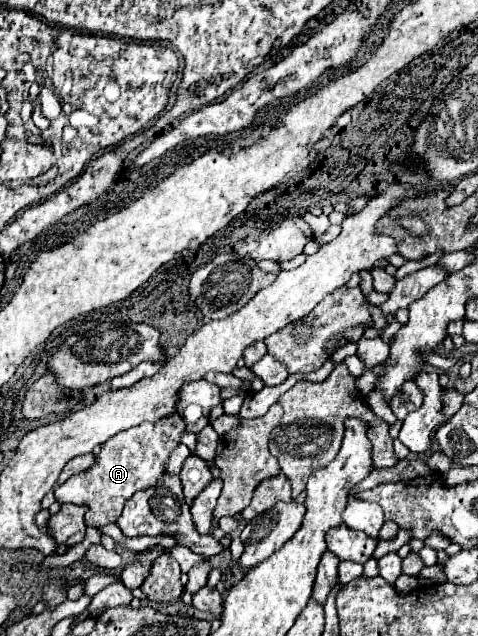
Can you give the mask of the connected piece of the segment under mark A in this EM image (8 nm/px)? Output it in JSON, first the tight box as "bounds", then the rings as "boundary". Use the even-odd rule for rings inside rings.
{"bounds":[55,414,186,528],"boundary":[[[172,414],[170,418],[164,418],[158,424],[144,422],[136,428],[124,430],[110,438],[100,454],[98,462],[86,470],[60,484],[55,490],[55,498],[60,504],[85,504],[91,509],[91,517],[86,517],[86,525],[101,528],[118,520],[124,502],[136,494],[138,490],[156,486],[162,480],[162,474],[166,472],[164,464],[170,456],[170,452],[180,444],[180,436],[184,434],[186,426],[180,422],[178,414]]]}

